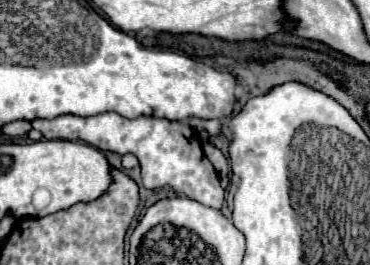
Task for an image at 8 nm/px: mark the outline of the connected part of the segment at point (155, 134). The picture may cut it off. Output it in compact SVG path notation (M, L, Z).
M104 112L88 118L64 114L52 120L34 120L32 128L40 130L44 138L62 138L72 142L82 140L102 152L110 150L116 154L136 154L142 166L142 182L148 190L170 186L174 192L184 194L204 206L220 208L224 204L224 190L220 186L218 172L204 156L196 132L188 126L188 122L162 120L156 116L138 116L128 120L116 112Z

